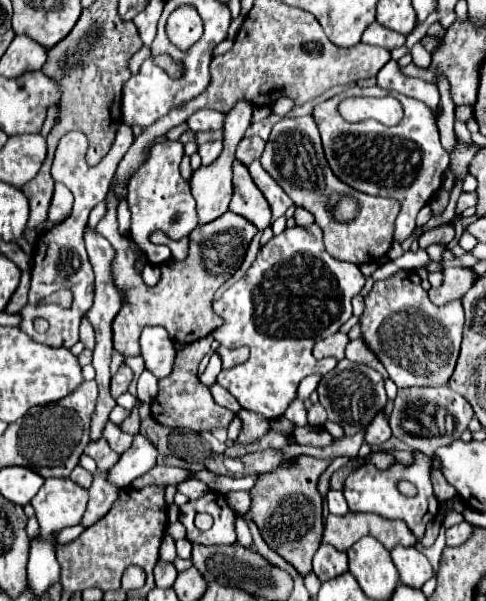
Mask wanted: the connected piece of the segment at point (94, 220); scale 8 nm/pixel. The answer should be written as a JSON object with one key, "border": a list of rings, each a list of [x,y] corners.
{"border":[[[104,201],[104,203],[98,203],[98,205],[92,209],[92,213],[90,213],[90,221],[88,221],[90,229],[94,229],[94,231],[96,231],[96,225],[106,217],[106,213],[108,213],[106,201]]]}

